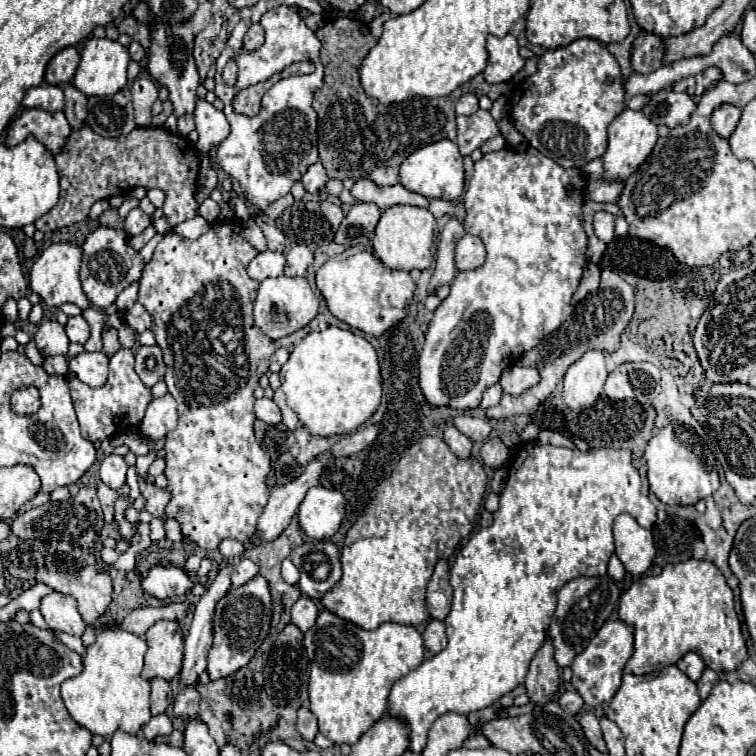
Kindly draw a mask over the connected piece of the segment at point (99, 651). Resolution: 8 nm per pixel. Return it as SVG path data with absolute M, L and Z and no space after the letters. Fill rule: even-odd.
M112 620L98 630L94 644L90 644L84 654L84 660L82 660L84 670L62 684L62 700L70 716L82 728L100 736L112 736L116 730L136 734L152 718L150 716L150 682L140 676L144 666L144 654L146 654L146 638L136 636L134 632L128 632L124 628L116 628L116 624L118 620Z

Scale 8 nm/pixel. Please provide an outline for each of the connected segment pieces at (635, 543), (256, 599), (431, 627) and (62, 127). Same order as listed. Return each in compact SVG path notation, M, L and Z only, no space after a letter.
M620 514L614 522L616 556L632 576L642 576L652 566L656 556L652 532L642 528L632 516Z
M262 574L254 576L250 584L246 582L240 588L232 588L218 604L214 614L214 644L208 652L208 672L210 680L226 678L250 662L260 644L270 632L272 622L272 596L270 584Z
M428 622L424 634L424 646L432 652L432 654L438 654L446 648L448 644L448 636L446 636L446 626L444 622Z
M26 108L16 116L8 130L4 144L8 148L18 146L28 136L34 136L40 144L44 144L54 156L66 148L66 140L72 128L64 116L64 112L44 112L38 108Z

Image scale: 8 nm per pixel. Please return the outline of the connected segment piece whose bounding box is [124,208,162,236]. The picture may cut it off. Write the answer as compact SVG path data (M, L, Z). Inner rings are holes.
M140 208L130 210L128 218L124 220L126 234L130 234L130 236L138 236L138 234L142 234L142 232L144 232L148 226L152 226L152 224L154 224L154 220L158 220L160 216L162 216L162 212L160 212L160 210L156 210L156 212L154 212L154 216L144 214Z

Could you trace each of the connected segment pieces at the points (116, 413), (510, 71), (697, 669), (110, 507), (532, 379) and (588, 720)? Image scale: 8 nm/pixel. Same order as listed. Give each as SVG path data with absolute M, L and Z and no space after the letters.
M118 348L118 352L108 356L108 380L102 388L90 388L76 376L68 378L68 388L78 414L82 436L90 442L110 440L122 432L136 430L144 418L146 406L152 402L150 388L146 388L134 372L134 352L130 348Z
M506 34L504 38L488 36L486 42L488 48L488 66L484 70L484 78L490 84L508 82L518 70L524 66L524 58L518 54L518 42L512 34Z
M688 652L686 656L682 656L676 666L692 680L696 682L700 676L702 676L702 670L704 670L704 662L700 660L700 656L696 652Z
M98 482L97 484L97 494L102 504L102 510L104 510L104 522L110 524L112 522L112 516L114 516L114 502L122 496L128 494L128 486L120 488L120 490L112 490L110 486L106 486L104 482Z
M510 366L506 368L506 372L502 372L500 384L504 394L512 394L518 396L522 392L526 392L528 388L532 388L534 384L538 384L540 380L540 372L538 368L524 368L524 366Z
M584 712L580 716L580 724L584 728L584 734L588 738L588 742L598 748L600 752L606 752L606 744L602 740L602 730L600 730L600 724L598 724L598 718L594 716L594 712Z

